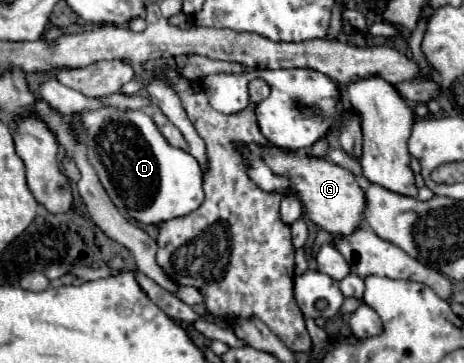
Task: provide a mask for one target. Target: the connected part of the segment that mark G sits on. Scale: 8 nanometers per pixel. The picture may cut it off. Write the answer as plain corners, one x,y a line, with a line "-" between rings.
242,144
238,146
248,176
264,192
278,192
282,196
296,194
302,202
306,216
330,234
352,234
362,224
364,214
364,192
356,184
352,172
328,162
326,158
316,158
300,150
282,150
276,146

